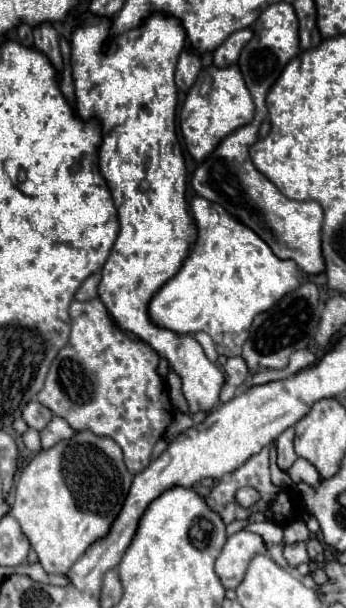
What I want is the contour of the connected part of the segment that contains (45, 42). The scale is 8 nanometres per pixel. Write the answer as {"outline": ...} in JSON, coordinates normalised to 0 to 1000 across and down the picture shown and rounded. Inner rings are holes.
{"outline":[[[130,38],[130,41],[113,41],[95,48],[95,61],[101,61],[101,81],[113,87],[124,87],[147,107],[159,110],[165,123],[176,123],[182,117],[182,97],[176,97],[176,87],[171,87],[171,67],[165,67],[165,51],[153,48],[153,41]]]}

